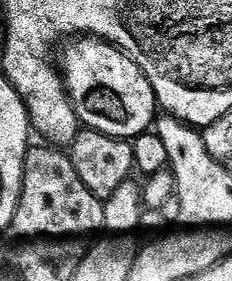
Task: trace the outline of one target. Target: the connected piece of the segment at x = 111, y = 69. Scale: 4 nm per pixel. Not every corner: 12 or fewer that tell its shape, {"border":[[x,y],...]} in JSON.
{"border":[[95,36],[64,50],[87,129],[149,133],[156,93],[134,59]]}

